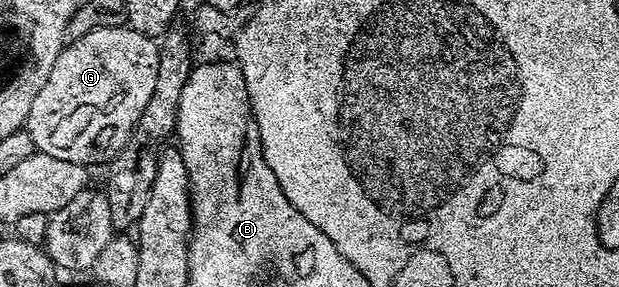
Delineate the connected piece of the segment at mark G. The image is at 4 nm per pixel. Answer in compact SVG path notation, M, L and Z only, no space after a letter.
M126 23L90 30L88 35L67 44L56 63L52 63L52 72L44 87L40 87L36 99L32 99L32 111L28 111L24 128L35 150L52 155L52 159L68 159L68 163L80 163L87 167L109 165L134 134L148 99L152 99L158 70L158 46L155 38L146 37Z

